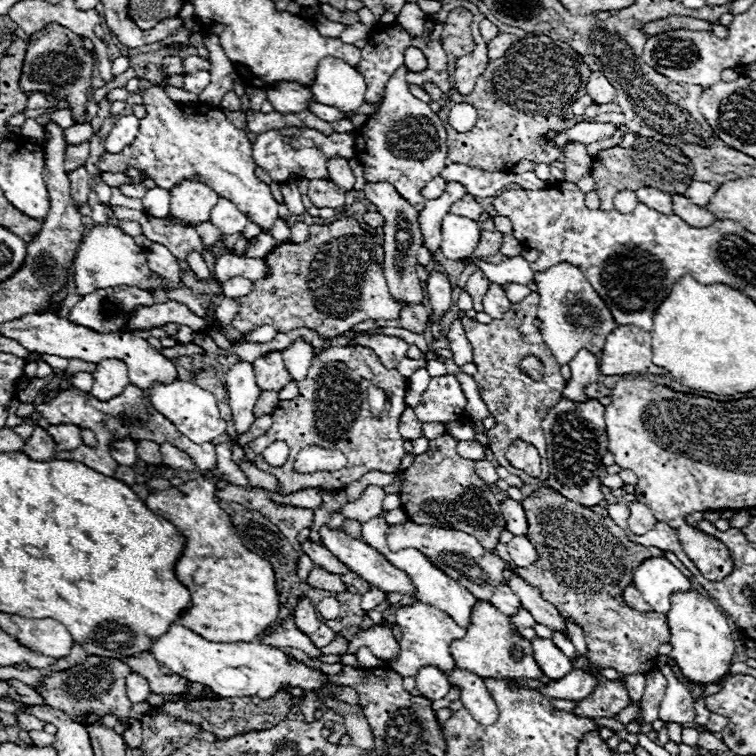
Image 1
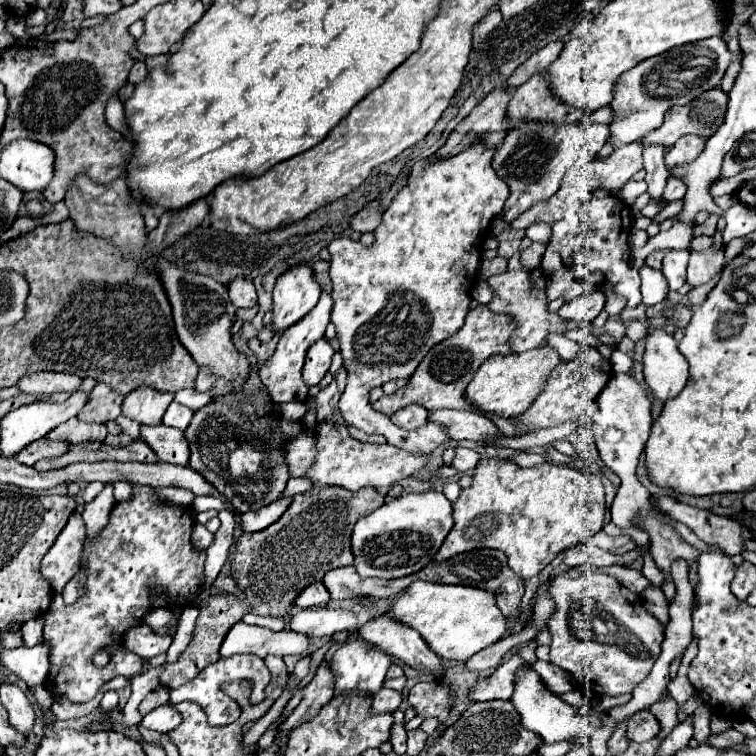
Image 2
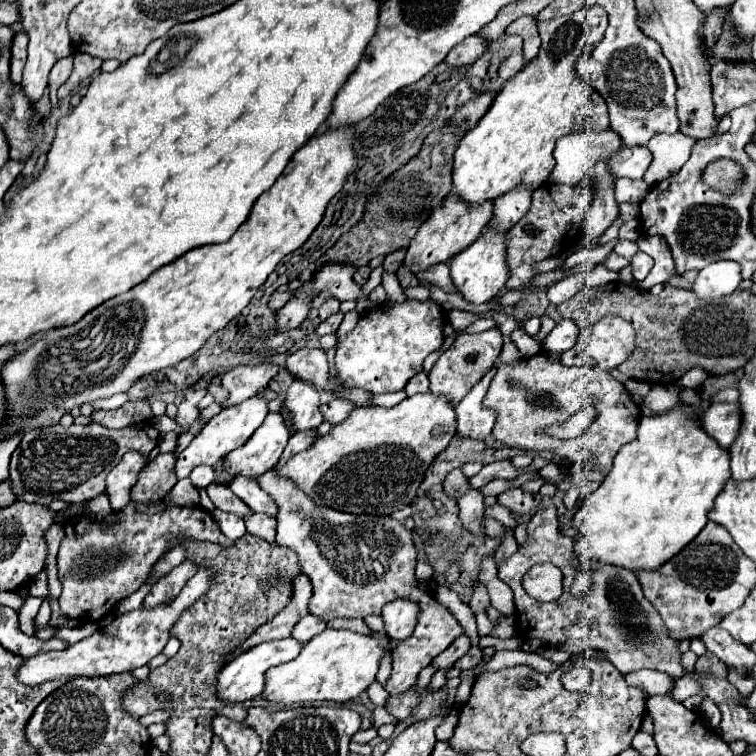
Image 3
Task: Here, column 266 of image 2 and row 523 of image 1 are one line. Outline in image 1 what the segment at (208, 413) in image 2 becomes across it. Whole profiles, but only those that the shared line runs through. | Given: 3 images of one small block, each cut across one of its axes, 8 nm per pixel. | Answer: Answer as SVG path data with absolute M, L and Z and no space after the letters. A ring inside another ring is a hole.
M442 434L430 440L424 454L414 458L414 464L404 470L400 486L402 510L410 522L462 530L472 534L484 548L494 550L498 536L506 526L500 512L500 502L490 492L490 486L474 472L474 462L462 458L456 452L456 446L458 440L454 440L450 434Z

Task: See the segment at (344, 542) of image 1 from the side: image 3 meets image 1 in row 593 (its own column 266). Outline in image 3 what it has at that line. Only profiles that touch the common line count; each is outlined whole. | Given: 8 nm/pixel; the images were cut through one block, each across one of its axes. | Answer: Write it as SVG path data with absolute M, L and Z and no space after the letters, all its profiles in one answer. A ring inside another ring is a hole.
M262 388L258 390L254 396L250 396L248 400L244 400L242 404L236 404L236 406L230 406L230 408L224 408L218 416L214 416L202 430L200 434L192 440L192 444L178 456L176 460L176 476L178 480L182 478L188 478L188 474L200 466L200 464L216 464L222 456L230 454L232 450L240 448L256 430L258 426L264 422L266 414L268 414L268 400L264 398L264 392L268 388Z

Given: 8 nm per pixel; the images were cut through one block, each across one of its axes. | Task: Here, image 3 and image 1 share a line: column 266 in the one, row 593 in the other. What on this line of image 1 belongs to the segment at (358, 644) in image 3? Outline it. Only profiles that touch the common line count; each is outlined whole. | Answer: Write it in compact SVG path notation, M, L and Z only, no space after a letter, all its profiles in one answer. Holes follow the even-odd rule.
M690 588L690 592L672 592L670 596L670 612L666 614L668 628L670 628L670 646L672 652L668 655L659 655L655 666L661 668L668 658L676 660L682 674L688 680L700 684L712 684L728 676L728 668L734 656L734 638L732 628L728 624L726 614L700 592Z

